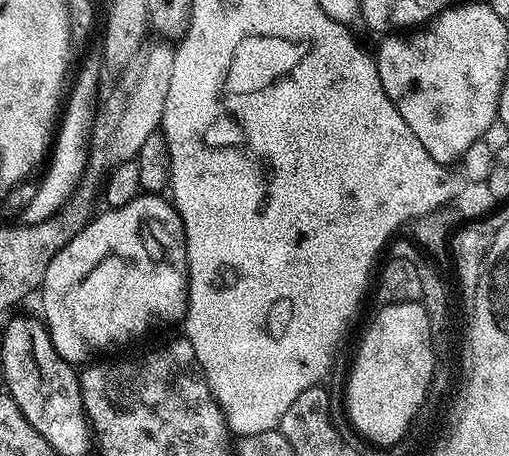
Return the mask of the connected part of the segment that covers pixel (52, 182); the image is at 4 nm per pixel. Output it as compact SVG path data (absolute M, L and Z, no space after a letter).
M88 56L83 59L84 67L80 70L80 75L76 78L76 87L70 90L67 98L72 102L72 114L62 114L68 119L68 126L64 126L64 138L56 135L56 145L60 150L52 147L56 151L56 165L47 163L42 176L47 178L48 182L39 179L39 183L44 185L44 190L37 188L40 192L40 198L33 200L29 206L22 211L22 222L26 225L34 225L46 221L48 217L54 216L56 212L63 208L68 198L75 192L76 186L80 183L84 168L88 160L89 131L93 124L94 111L98 106L98 95L96 89L100 86L100 70L102 71L102 62L99 57Z

